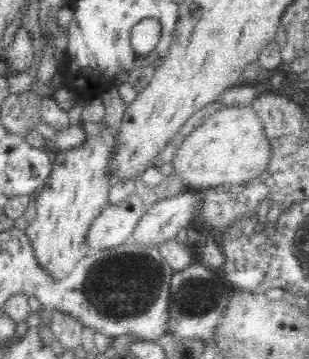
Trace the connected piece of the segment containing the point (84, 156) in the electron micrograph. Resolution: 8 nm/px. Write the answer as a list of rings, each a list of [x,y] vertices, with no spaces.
[[[99,115],[82,118],[79,122],[86,132],[86,143],[82,147],[74,149],[53,151],[53,168],[48,181],[32,197],[32,216],[21,224],[32,244],[36,261],[54,280],[66,277],[87,254],[85,239],[88,228],[109,205],[108,190],[113,182],[109,165],[115,148],[118,147],[115,129],[102,122]]]

